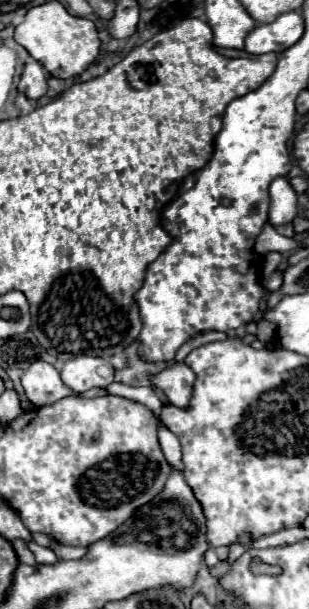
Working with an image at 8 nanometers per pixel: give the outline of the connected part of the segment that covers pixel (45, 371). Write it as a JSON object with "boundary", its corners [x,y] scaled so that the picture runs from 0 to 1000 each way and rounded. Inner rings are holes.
{"boundary":[[[113,593],[100,596],[100,603],[74,612],[68,619],[81,649],[94,655],[100,665],[113,668],[139,668],[139,665],[165,665],[204,652],[230,652],[230,649],[275,649],[275,652],[314,652],[314,649],[340,649],[333,639],[294,639],[275,645],[243,645],[230,642],[191,619],[184,606],[146,593]]]}

